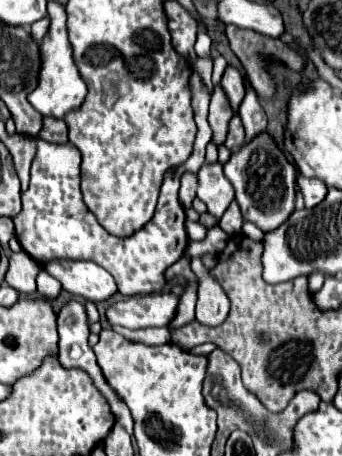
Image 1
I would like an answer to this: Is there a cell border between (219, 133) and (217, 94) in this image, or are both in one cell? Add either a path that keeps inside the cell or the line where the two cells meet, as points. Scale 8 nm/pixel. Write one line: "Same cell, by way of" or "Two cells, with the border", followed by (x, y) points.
Same cell, by way of (219, 114)

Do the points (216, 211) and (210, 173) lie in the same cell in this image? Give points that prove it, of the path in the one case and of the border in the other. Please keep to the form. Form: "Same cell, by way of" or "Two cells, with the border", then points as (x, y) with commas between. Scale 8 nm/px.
Same cell, by way of (211, 191)

